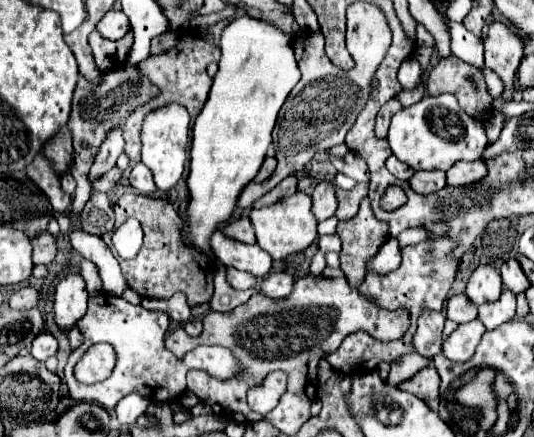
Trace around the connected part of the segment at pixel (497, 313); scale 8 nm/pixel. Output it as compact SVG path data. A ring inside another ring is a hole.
M505 289L503 295L499 297L499 301L479 307L477 319L485 325L487 331L493 331L499 325L515 319L515 295L511 295L511 291Z

